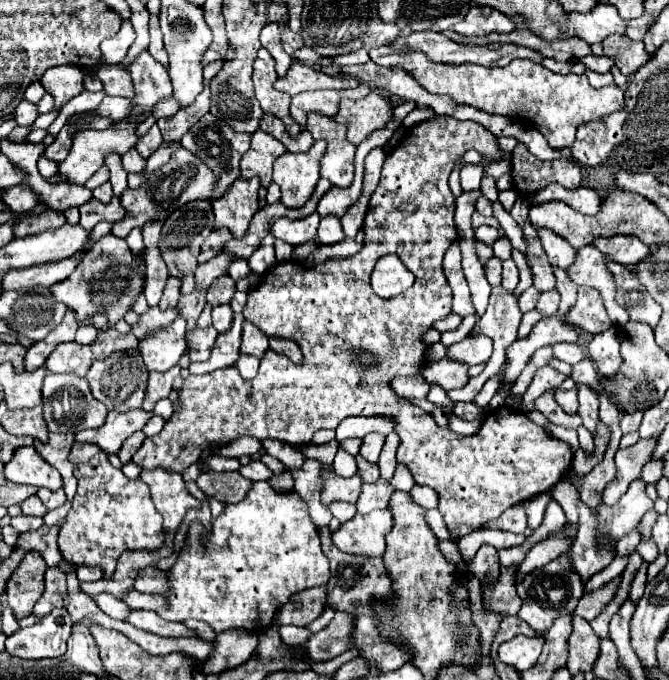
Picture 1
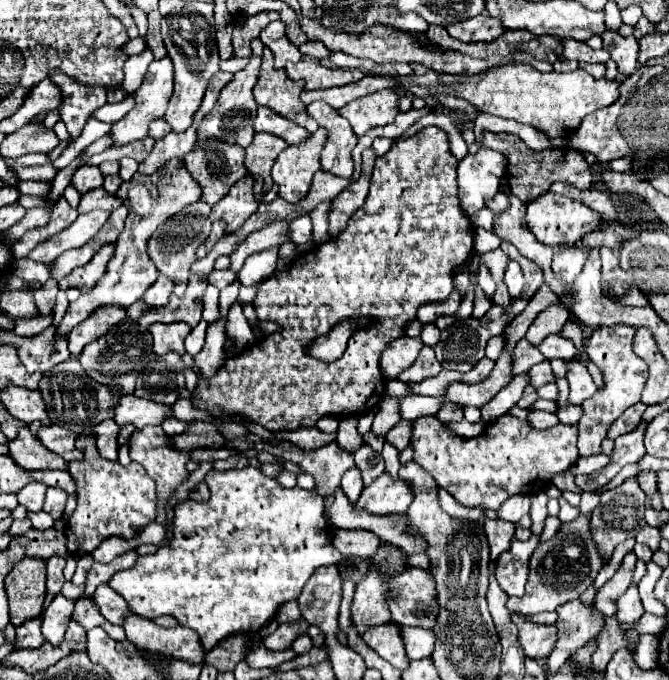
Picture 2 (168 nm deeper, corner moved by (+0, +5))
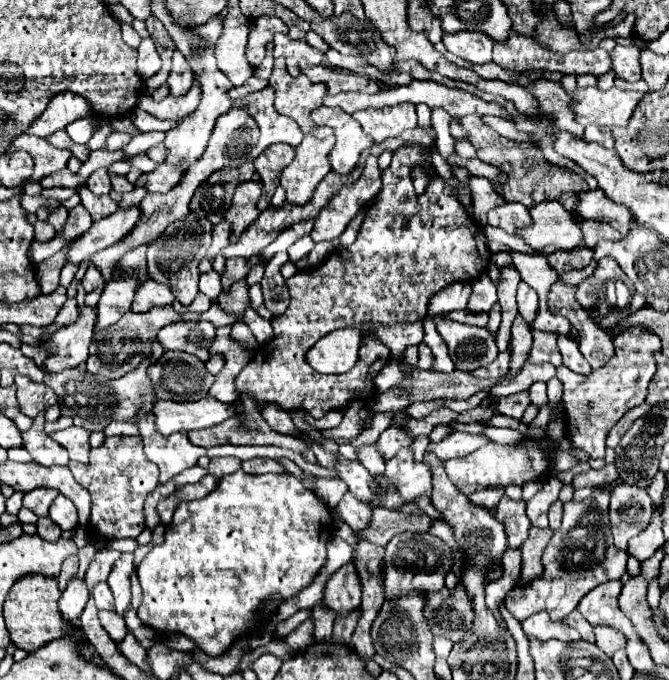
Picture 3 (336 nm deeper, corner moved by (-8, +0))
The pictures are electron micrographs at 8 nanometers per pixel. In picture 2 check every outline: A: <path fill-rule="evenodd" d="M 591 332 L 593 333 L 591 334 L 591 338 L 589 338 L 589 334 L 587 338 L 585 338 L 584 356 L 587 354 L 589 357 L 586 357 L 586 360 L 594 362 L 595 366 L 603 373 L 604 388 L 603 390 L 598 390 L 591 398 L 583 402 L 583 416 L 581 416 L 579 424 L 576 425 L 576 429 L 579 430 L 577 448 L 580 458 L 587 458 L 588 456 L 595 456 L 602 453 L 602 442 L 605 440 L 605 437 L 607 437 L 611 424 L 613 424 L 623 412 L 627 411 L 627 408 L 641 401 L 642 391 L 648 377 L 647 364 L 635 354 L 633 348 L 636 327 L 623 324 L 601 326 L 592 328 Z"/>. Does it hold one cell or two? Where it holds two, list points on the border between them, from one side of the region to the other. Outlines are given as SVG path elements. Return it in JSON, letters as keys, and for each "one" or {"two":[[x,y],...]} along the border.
{"A":"one"}

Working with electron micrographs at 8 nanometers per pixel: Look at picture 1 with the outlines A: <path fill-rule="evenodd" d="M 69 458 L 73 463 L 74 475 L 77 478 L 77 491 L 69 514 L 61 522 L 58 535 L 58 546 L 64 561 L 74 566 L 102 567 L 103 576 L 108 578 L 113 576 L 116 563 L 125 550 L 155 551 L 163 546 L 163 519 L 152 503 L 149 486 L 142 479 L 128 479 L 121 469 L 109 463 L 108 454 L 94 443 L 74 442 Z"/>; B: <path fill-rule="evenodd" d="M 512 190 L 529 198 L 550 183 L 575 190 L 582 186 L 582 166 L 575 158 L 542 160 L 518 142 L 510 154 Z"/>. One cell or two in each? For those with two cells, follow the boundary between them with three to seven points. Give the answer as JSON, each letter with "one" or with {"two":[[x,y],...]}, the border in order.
{"A":"one","B":"one"}

